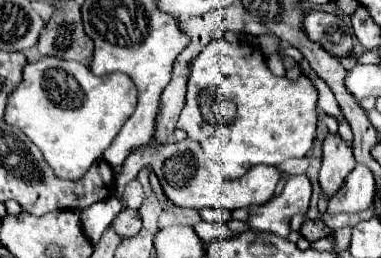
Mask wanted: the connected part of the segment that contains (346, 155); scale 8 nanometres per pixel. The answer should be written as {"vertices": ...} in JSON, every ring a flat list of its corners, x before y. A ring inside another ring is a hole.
{"vertices":[[328,133,322,143,322,169,320,169,320,185,322,191,332,197,348,177,348,171,356,167,352,147,340,137]]}

